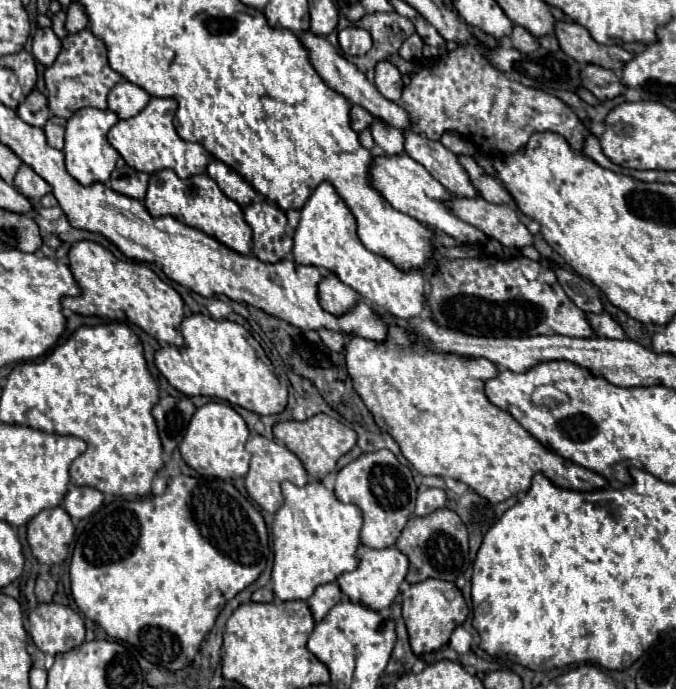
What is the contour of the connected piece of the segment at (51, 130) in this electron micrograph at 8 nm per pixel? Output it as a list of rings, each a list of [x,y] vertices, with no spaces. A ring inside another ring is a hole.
[[[51,117],[47,123],[45,123],[45,127],[43,127],[43,131],[45,131],[45,135],[47,135],[47,143],[51,145],[51,147],[55,147],[55,149],[63,149],[63,137],[65,137],[65,119],[61,119],[61,117]]]

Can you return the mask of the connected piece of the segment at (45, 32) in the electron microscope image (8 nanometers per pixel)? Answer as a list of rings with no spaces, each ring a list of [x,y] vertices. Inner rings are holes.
[[[39,27],[35,37],[33,37],[33,57],[43,67],[51,67],[57,53],[59,53],[59,49],[61,49],[61,41],[53,33],[53,29],[41,29]]]

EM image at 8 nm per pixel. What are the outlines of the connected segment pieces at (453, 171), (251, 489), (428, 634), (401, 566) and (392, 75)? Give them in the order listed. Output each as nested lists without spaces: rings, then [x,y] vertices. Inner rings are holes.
[[[405,131],[405,151],[411,159],[417,159],[417,163],[421,163],[453,195],[467,199],[479,195],[457,155],[445,149],[439,141],[431,141],[417,131]]]
[[[253,435],[245,449],[251,453],[251,461],[249,461],[249,473],[245,477],[245,487],[247,487],[247,493],[249,497],[265,511],[269,513],[275,513],[281,503],[283,503],[283,495],[281,495],[281,483],[283,481],[291,481],[293,485],[297,487],[303,487],[307,485],[309,481],[309,475],[305,471],[305,467],[301,465],[299,457],[295,453],[291,453],[285,445],[279,445],[271,439],[265,439],[261,435]]]
[[[427,579],[415,585],[409,585],[403,593],[403,619],[407,625],[409,633],[409,643],[415,655],[431,653],[447,645],[451,633],[455,627],[459,627],[467,619],[467,603],[461,595],[461,591],[449,583],[449,581],[439,581],[439,579]],[[447,595],[447,597],[445,597]]]
[[[359,545],[357,547],[357,559],[359,559],[359,565],[355,571],[351,573],[343,573],[337,583],[343,591],[343,595],[351,601],[351,603],[359,603],[359,605],[365,605],[373,611],[381,611],[381,609],[387,609],[393,599],[397,597],[399,593],[399,585],[403,583],[405,575],[407,575],[407,569],[409,569],[409,559],[397,551],[397,547],[387,547],[387,549],[369,549],[365,545]]]
[[[381,61],[375,67],[375,87],[379,89],[379,93],[389,99],[389,101],[399,101],[401,91],[403,91],[403,81],[401,81],[401,73],[397,71],[397,67],[389,61]]]

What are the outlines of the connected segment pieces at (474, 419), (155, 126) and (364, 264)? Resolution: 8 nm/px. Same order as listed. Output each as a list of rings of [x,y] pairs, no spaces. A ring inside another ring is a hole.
[[[393,325],[385,343],[373,343],[369,339],[351,335],[349,343],[345,345],[345,361],[353,387],[373,415],[377,427],[399,443],[403,457],[421,475],[451,477],[469,485],[475,493],[491,503],[501,503],[519,491],[527,491],[535,473],[543,473],[557,487],[571,491],[599,491],[609,487],[605,477],[543,447],[507,411],[499,409],[487,399],[485,383],[499,373],[499,369],[487,359],[465,359],[429,351],[423,347],[423,343],[415,343],[415,337],[409,335],[403,325]]]
[[[153,97],[137,117],[123,119],[111,127],[109,143],[119,151],[125,163],[137,171],[155,173],[161,169],[173,169],[181,179],[201,175],[205,173],[205,167],[209,163],[209,153],[201,143],[189,143],[177,135],[173,125],[175,111],[177,111],[175,99]]]
[[[321,183],[301,209],[301,221],[295,229],[293,261],[333,271],[345,285],[355,289],[363,299],[381,307],[397,319],[419,317],[425,305],[425,279],[419,271],[399,271],[385,257],[371,253],[357,237],[357,223],[349,207],[337,195],[331,183]]]

